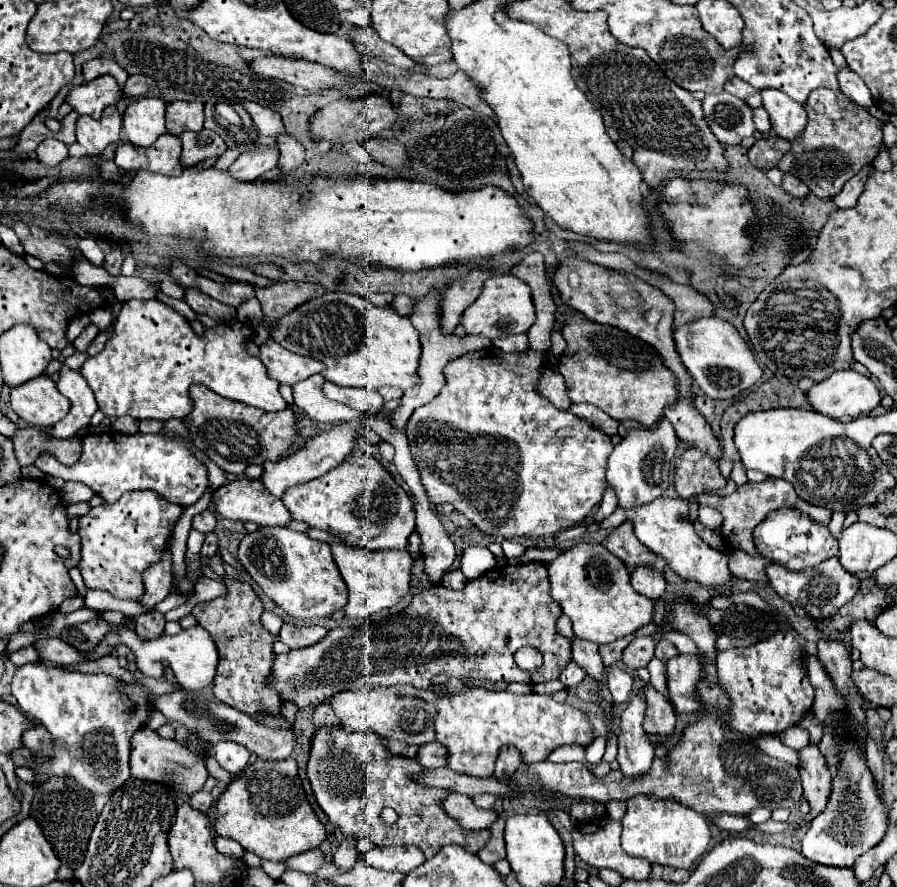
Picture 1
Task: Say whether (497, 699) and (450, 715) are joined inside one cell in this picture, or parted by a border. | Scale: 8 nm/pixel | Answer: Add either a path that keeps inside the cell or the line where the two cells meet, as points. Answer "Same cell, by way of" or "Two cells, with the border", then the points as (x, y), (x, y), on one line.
Same cell, by way of (475, 713)

